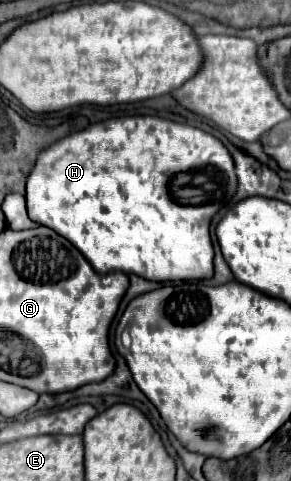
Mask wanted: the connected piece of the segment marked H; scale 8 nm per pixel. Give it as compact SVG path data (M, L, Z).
M139 115L139 117L125 117L125 119L111 119L105 123L89 125L77 133L71 133L57 143L43 149L29 173L27 179L27 211L31 221L39 225L47 225L59 235L63 235L67 241L71 241L93 265L97 273L109 273L109 271L123 271L123 273L135 273L139 277L145 277L149 281L189 281L189 279L211 279L213 277L213 245L209 235L209 221L211 217L231 201L231 197L237 191L237 175L233 167L233 157L225 149L225 145L197 129L185 123L175 123L161 117L151 115Z

